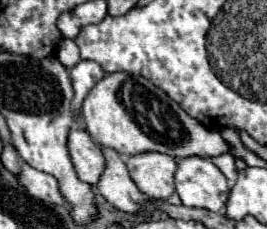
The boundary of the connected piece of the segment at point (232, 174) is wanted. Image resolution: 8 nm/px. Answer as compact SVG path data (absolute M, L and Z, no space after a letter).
M220 155L220 157L214 157L212 163L226 175L228 185L232 187L236 183L236 179L238 179L238 169L234 167L234 157L232 155Z

